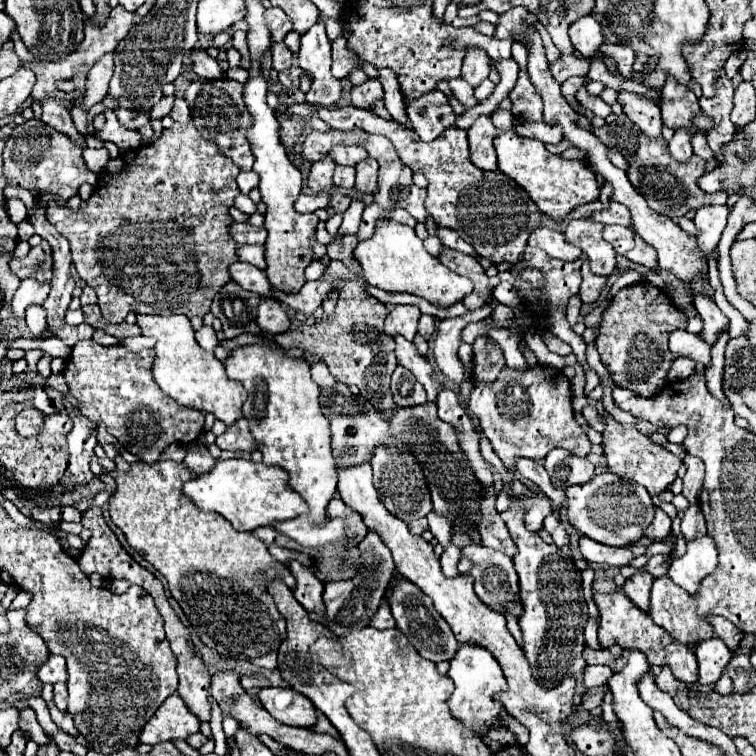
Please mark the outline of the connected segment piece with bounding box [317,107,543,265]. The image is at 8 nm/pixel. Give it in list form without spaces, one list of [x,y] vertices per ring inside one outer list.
[[[317,107],[321,119],[329,123],[337,131],[363,129],[367,133],[385,135],[399,159],[411,167],[413,171],[423,173],[429,179],[427,191],[429,197],[425,201],[427,211],[435,219],[439,227],[449,227],[457,231],[469,245],[473,245],[475,253],[487,257],[491,263],[519,263],[523,259],[523,251],[527,245],[527,237],[535,227],[539,227],[543,213],[531,201],[531,197],[519,187],[511,177],[501,171],[481,171],[469,159],[467,133],[457,127],[449,127],[441,137],[431,143],[423,143],[411,127],[385,121],[371,111],[357,107],[335,107],[321,109]]]

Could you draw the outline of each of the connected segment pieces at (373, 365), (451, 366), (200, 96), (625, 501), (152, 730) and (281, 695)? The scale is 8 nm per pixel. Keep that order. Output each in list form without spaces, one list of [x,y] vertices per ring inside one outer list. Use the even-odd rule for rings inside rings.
[[[345,235],[345,237],[335,237],[335,241],[331,245],[327,245],[327,255],[331,259],[337,259],[341,263],[347,265],[347,269],[351,269],[355,273],[355,279],[347,281],[341,289],[339,289],[339,299],[335,305],[335,311],[319,325],[301,325],[297,329],[289,329],[281,335],[275,337],[275,341],[283,347],[283,349],[291,349],[291,347],[299,347],[307,353],[317,355],[317,359],[325,361],[331,375],[347,385],[357,385],[359,387],[359,395],[371,403],[379,413],[389,413],[393,409],[397,409],[391,389],[389,389],[389,381],[391,381],[391,373],[397,367],[395,361],[395,341],[383,333],[383,321],[387,317],[387,305],[383,305],[381,301],[377,301],[375,297],[367,295],[361,287],[361,267],[359,263],[353,259],[353,249],[357,245],[357,237],[355,235]]]
[[[481,307],[481,309],[475,309],[475,311],[467,311],[465,315],[461,317],[453,317],[453,319],[443,319],[441,325],[439,325],[439,335],[433,343],[433,355],[435,355],[435,363],[437,367],[455,383],[461,383],[465,379],[463,375],[463,369],[465,365],[461,363],[457,351],[459,351],[459,345],[463,343],[461,341],[461,331],[465,329],[467,323],[473,323],[473,321],[481,321],[481,319],[487,319],[491,317],[493,313],[493,307]]]
[[[223,77],[223,81],[193,81],[183,93],[187,105],[191,105],[191,119],[199,133],[219,145],[227,157],[231,157],[241,171],[249,171],[253,165],[253,153],[249,141],[245,137],[247,129],[251,127],[251,113],[243,105],[243,85]]]
[[[611,471],[601,473],[583,485],[567,487],[565,505],[571,525],[581,535],[611,547],[627,547],[637,543],[643,537],[643,529],[647,529],[655,517],[655,505],[647,489],[635,485],[633,481],[623,481]]]
[[[173,693],[147,721],[139,735],[139,743],[157,745],[159,741],[187,739],[189,735],[199,731],[199,725],[199,719],[195,719],[187,705],[183,705],[183,699],[177,693]]]
[[[267,687],[259,691],[259,699],[261,705],[279,723],[293,725],[293,727],[313,727],[317,721],[315,705],[301,693],[295,693],[293,689]]]

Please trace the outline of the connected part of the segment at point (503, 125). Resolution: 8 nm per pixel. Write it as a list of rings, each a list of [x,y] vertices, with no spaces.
[[[495,109],[493,117],[491,117],[493,125],[501,131],[507,131],[507,129],[513,129],[513,123],[515,123],[515,117],[509,113],[509,111],[503,111],[503,109]]]

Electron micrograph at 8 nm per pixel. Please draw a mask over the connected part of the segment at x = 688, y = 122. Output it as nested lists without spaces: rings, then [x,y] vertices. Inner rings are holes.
[[[667,77],[661,89],[661,115],[667,127],[671,129],[689,127],[697,133],[693,125],[693,117],[701,115],[697,95],[687,85],[681,85],[673,77]]]

